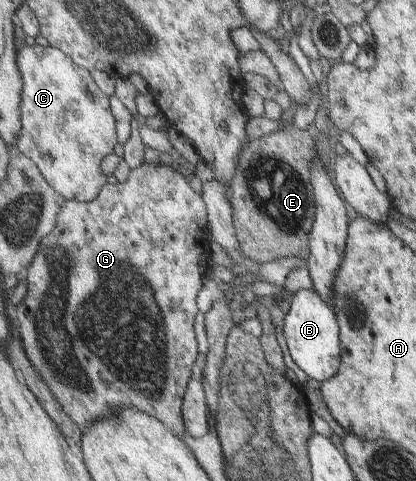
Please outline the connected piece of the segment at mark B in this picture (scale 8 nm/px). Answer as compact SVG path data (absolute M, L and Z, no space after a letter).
M299 290L291 296L283 319L283 335L289 357L308 378L325 382L339 373L342 349L337 318L314 291Z

